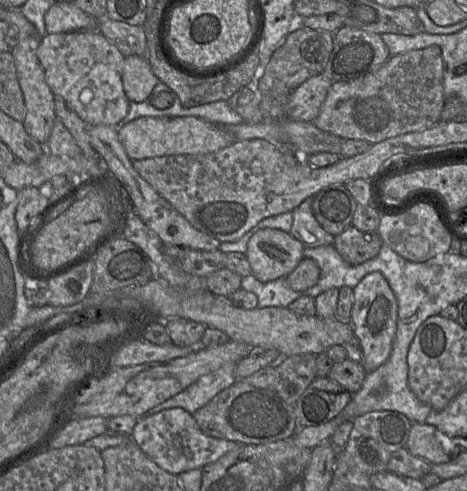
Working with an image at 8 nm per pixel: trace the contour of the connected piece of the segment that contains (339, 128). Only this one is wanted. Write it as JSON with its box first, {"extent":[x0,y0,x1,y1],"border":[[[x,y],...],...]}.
{"extent":[314,45,444,144],"border":[[[433,45],[390,56],[376,71],[355,80],[333,82],[314,124],[341,139],[360,139],[375,144],[435,125],[441,120],[444,104],[443,58],[440,47]]]}

